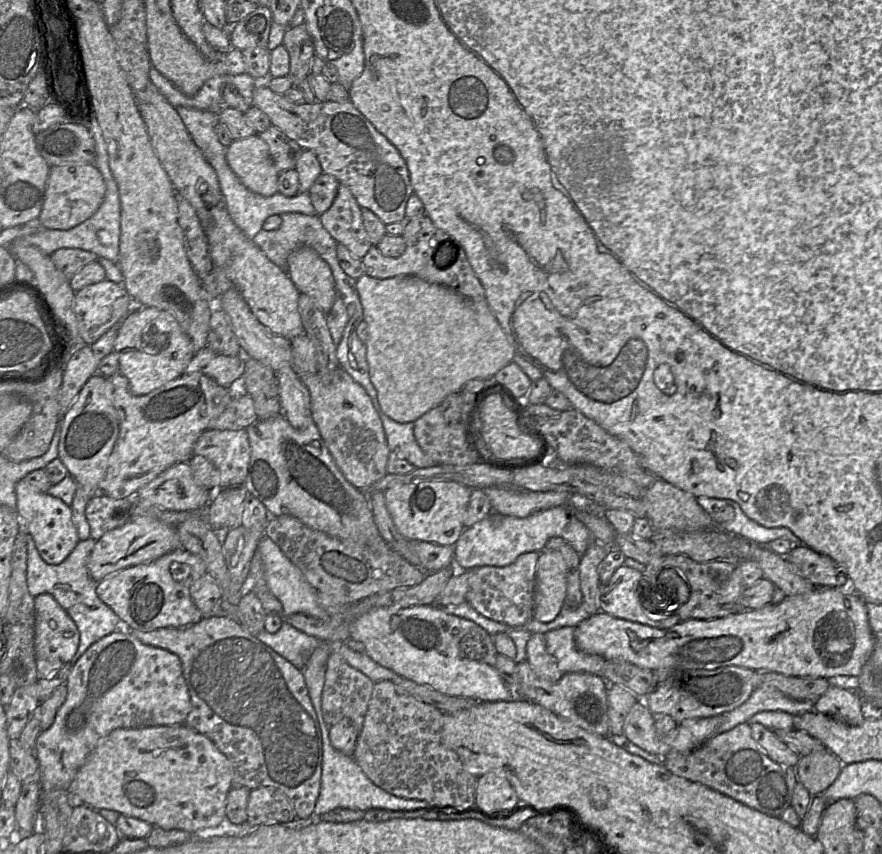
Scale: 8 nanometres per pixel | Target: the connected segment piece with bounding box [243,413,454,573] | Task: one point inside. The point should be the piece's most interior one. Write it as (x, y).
(291, 471)

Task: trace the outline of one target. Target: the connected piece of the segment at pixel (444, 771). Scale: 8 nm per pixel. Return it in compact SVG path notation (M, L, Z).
M383 680L377 682L374 684L371 699L369 701L367 712L365 715L364 723L358 735L355 751L352 757L355 760L355 762L360 766L365 775L376 786L397 797L426 801L427 803L430 804L430 807L446 806L451 808L452 807L475 808L474 805L477 777L470 774L463 766L457 753L444 744L441 736L443 721L444 715L438 709L435 709L431 705L425 704L414 697L399 692L397 687L392 681Z

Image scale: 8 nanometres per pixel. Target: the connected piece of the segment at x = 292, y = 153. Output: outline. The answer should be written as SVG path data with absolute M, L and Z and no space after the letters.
M273 125L259 136L268 145L270 155L279 173L295 169L303 148Z

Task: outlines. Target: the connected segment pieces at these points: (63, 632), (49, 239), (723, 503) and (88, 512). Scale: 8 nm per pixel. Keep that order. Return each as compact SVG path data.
M49 594L35 598L34 650L39 678L47 678L56 673L74 658L80 640L79 630L57 601Z
M93 113L90 118L88 127L91 131L96 146L96 157L94 160L95 166L101 172L106 184L106 192L104 199L97 211L87 220L79 225L68 229L47 229L40 228L36 232L25 235L23 238L31 245L36 246L42 252L51 255L60 248L76 248L95 253L98 257L107 258L117 262L119 255L119 239L120 239L120 199L117 183L109 167L108 153L106 143L103 139L101 128Z
M696 498L698 504L710 515L714 528L767 545L777 538L785 538L794 546L802 545L800 539L787 527L768 528L747 517L741 507L730 499Z
M96 495L85 509L85 517L90 528L90 539L99 540L107 532L121 527L132 519L135 499L113 499Z

